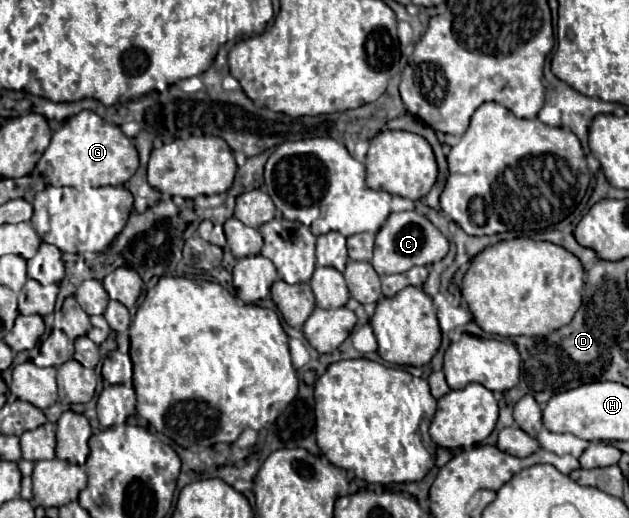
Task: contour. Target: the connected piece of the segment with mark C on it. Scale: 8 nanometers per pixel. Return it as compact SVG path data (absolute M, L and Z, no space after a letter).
M416 211L390 213L388 221L376 233L376 249L372 257L372 267L378 275L404 273L414 265L432 265L448 253L448 239L434 227L424 215Z

